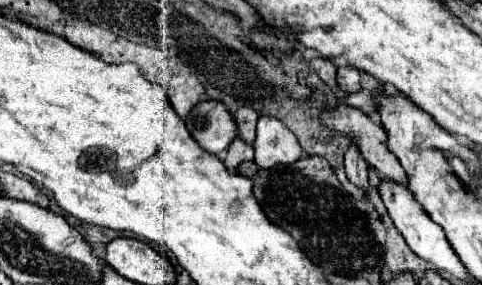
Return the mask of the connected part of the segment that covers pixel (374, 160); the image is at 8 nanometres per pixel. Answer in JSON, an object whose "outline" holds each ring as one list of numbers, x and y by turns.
{"outline":[[339,102,339,106,337,106,333,112,323,112,323,114,321,114,321,120,323,120,323,124,325,124,327,128,337,130,337,132,347,134,347,136,353,136,355,142,361,146,361,154,363,154,363,158,367,160,367,164,371,164,381,178,391,180,391,182,397,182,397,184,403,184,403,186,407,184,407,174,405,174,405,170,401,168,397,156,387,148,387,132,383,130,381,124,373,122,367,114,363,114,363,112,357,110,357,108,347,106,345,102]]}

